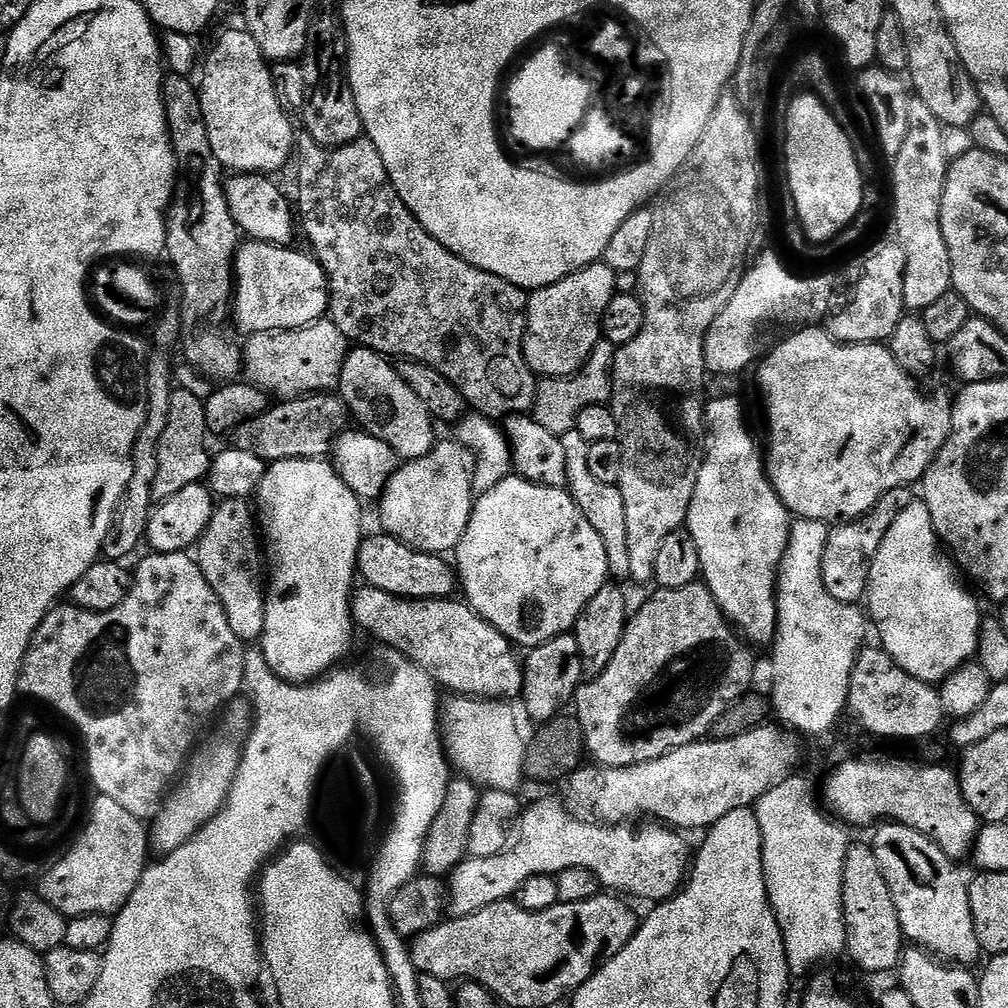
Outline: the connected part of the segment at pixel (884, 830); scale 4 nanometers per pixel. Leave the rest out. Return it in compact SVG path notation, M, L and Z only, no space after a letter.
M884 822L873 832L876 833L870 837L870 843L874 858L878 858L882 878L890 886L890 898L894 898L905 941L923 948L941 962L972 966L982 956L982 949L970 914L968 886L956 869L959 867L930 837L910 826Z

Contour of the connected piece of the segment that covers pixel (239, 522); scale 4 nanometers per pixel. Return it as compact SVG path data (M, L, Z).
M220 500L214 510L214 514L210 518L210 526L206 526L200 543L195 545L194 559L197 566L202 570L206 582L210 582L210 590L214 590L214 594L218 594L218 602L222 602L222 610L226 610L226 619L230 621L230 630L234 630L234 634L238 634L238 638L245 642L251 642L251 640L252 642L259 641L260 635L264 632L264 627L266 626L266 602L264 601L266 568L262 563L262 544L258 539L258 520L254 515L253 505L248 500Z

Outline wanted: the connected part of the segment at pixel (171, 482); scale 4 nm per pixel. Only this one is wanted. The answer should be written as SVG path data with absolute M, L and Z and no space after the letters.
M177 387L172 394L170 418L166 422L166 434L158 450L158 475L154 478L153 501L159 502L178 494L185 486L194 486L207 477L210 463L208 452L210 433L206 426L204 400L196 397L188 388Z

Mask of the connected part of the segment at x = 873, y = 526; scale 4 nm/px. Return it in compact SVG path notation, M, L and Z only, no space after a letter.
M908 486L890 490L865 516L829 527L826 550L822 550L822 582L830 598L838 598L838 602L843 604L859 605L867 597L868 575L874 554L878 554L878 546L882 546L882 538L886 538L886 530L890 530L894 518L912 504L912 492Z

